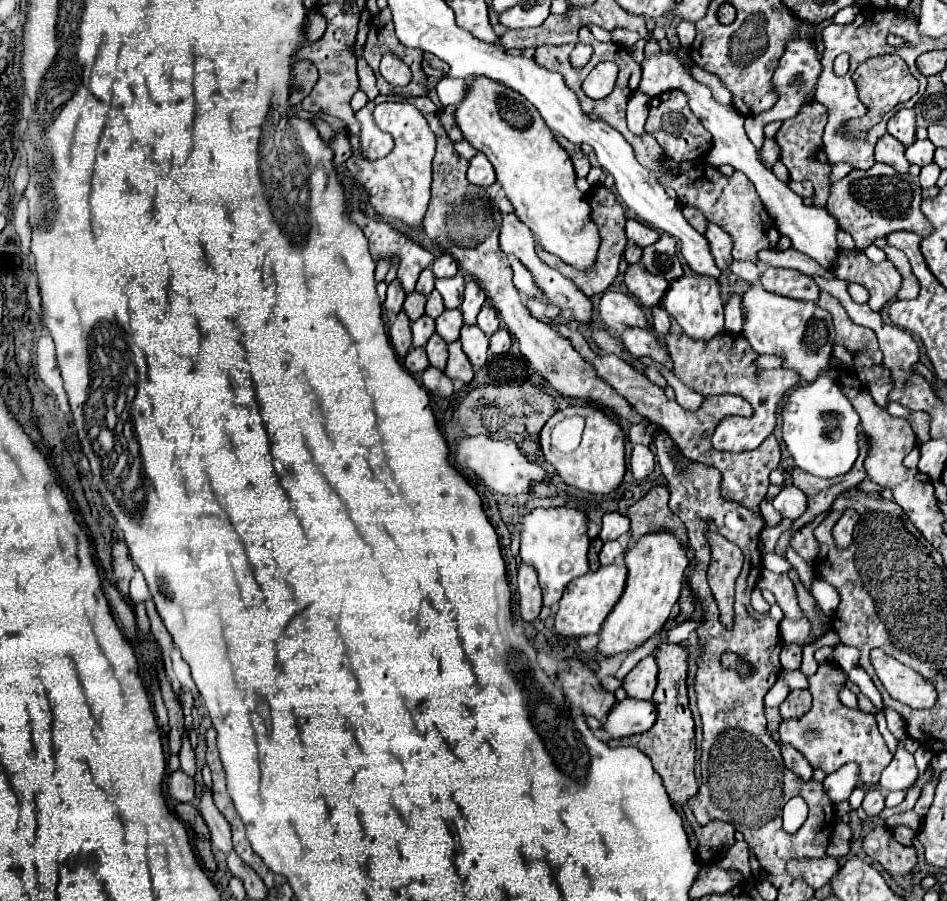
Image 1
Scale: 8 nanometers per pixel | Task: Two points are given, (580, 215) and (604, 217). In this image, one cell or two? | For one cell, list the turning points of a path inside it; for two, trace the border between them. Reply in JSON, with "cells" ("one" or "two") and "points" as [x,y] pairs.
{"cells":"two","points":[[589,271],[595,268],[601,236],[598,225],[592,220],[592,207],[588,204],[587,195]]}

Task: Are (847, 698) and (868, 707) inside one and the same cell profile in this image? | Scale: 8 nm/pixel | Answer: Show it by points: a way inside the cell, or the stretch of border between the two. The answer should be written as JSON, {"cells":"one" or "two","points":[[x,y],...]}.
{"cells":"two","points":[[846,687],[848,687],[855,694],[855,696],[857,696],[858,705],[860,706],[861,710]]}

